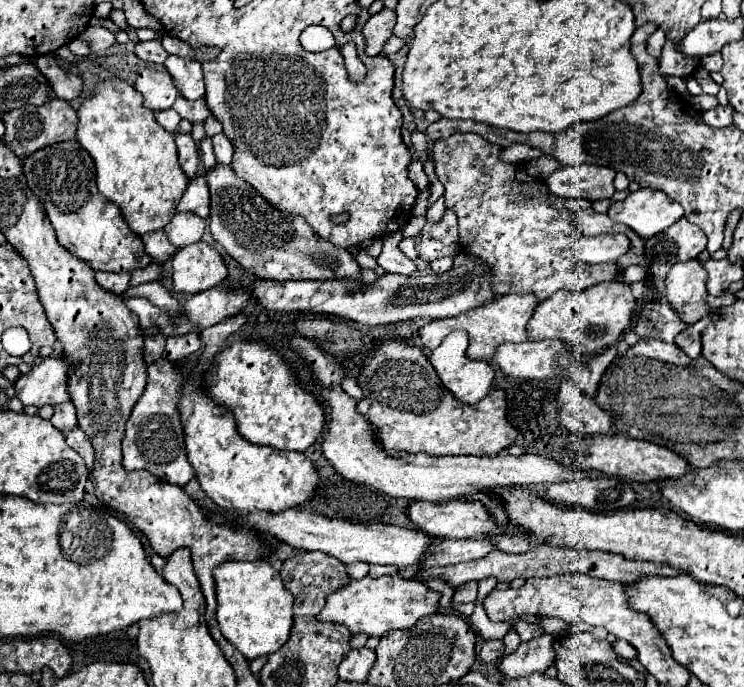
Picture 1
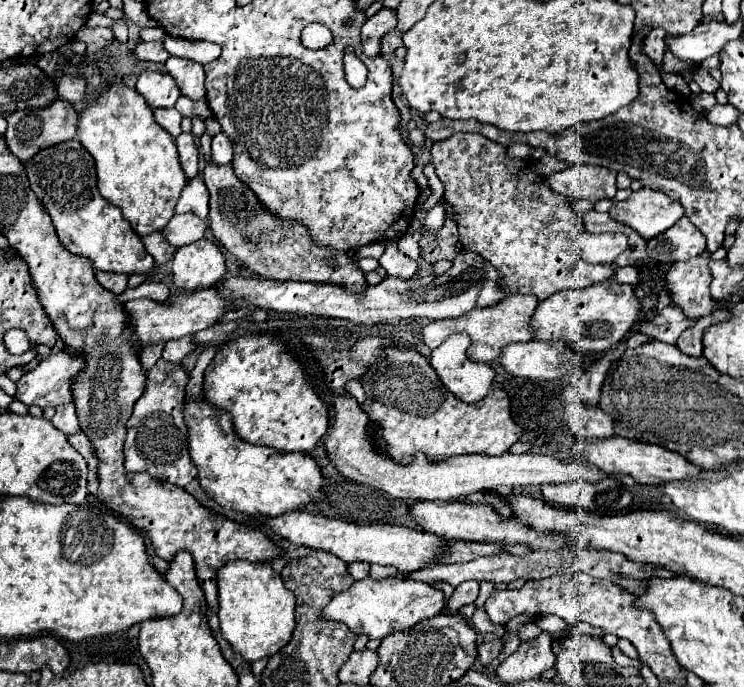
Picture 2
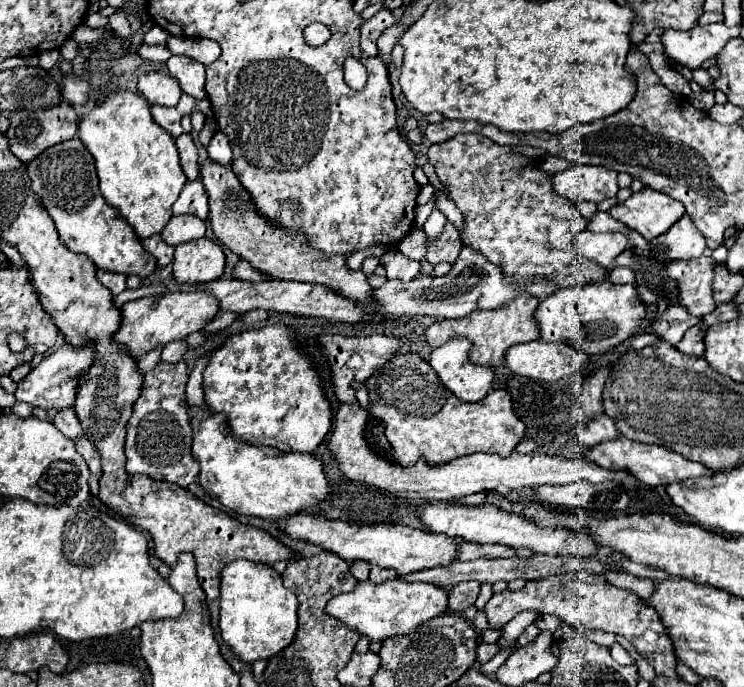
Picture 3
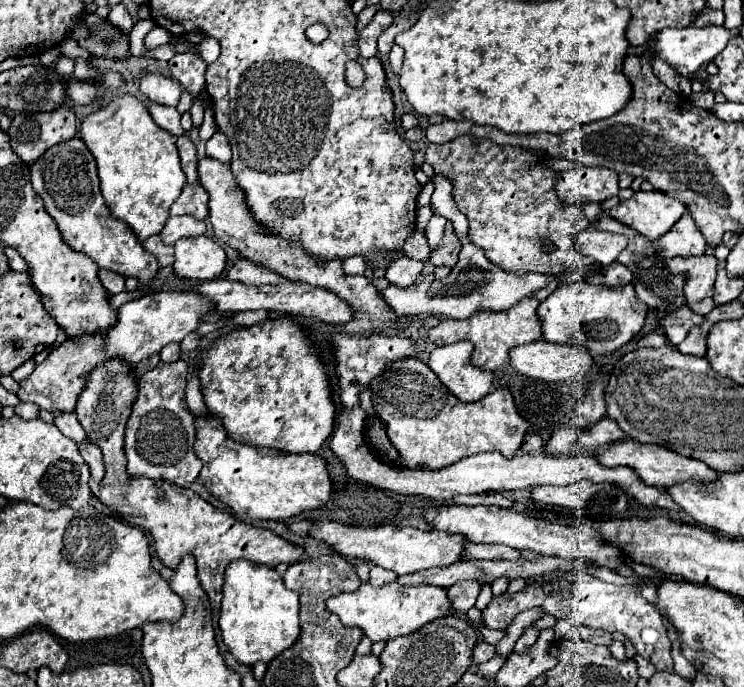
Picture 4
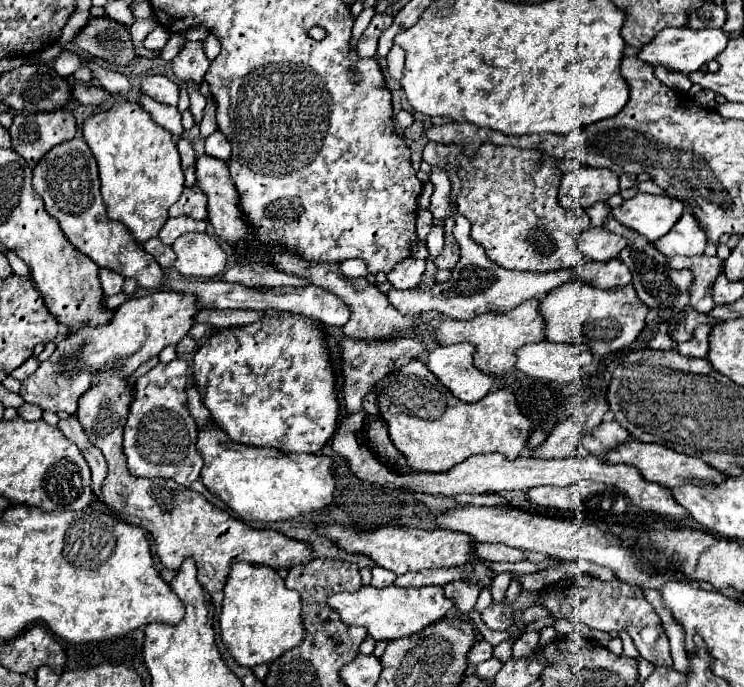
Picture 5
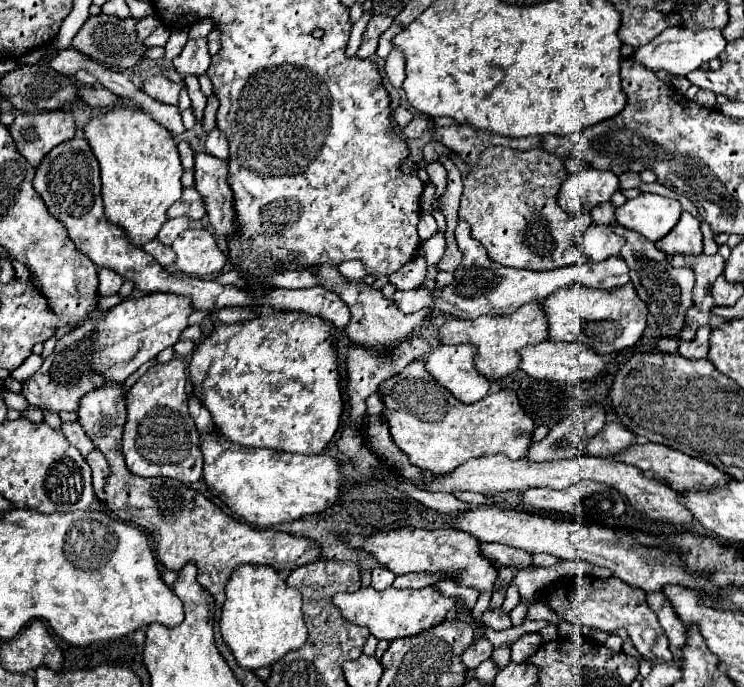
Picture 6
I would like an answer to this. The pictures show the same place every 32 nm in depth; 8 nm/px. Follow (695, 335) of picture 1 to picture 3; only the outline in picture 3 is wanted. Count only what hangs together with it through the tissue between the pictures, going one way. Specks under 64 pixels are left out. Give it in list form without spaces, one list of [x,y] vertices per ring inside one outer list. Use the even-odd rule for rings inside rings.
[[[700,322],[694,328],[690,328],[684,338],[680,340],[680,344],[676,346],[682,354],[690,354],[690,356],[704,356],[704,336],[706,330],[710,328],[710,324]]]

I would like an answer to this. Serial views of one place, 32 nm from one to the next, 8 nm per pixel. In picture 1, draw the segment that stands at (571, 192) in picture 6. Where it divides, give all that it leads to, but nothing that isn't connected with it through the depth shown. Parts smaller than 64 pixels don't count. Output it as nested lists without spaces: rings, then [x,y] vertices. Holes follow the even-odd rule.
[[[580,164],[564,166],[546,178],[546,184],[554,196],[562,198],[584,198],[590,202],[612,198],[616,172],[606,166]]]

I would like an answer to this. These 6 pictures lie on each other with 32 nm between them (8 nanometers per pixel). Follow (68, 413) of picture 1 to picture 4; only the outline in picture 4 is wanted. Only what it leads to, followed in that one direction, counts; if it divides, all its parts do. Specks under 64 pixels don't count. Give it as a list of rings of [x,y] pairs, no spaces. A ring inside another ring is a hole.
[[[58,414],[58,416],[56,416],[56,426],[58,426],[70,440],[74,440],[78,446],[80,446],[84,440],[88,440],[88,438],[86,438],[86,432],[80,428],[80,422],[78,422],[76,414]]]

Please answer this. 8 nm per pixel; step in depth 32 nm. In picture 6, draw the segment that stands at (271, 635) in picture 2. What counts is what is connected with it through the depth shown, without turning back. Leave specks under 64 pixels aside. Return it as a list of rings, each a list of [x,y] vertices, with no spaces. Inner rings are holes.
[[[244,564],[234,570],[226,584],[226,602],[220,618],[220,632],[230,646],[236,662],[246,670],[272,666],[290,650],[302,648],[308,628],[302,616],[302,596],[290,588],[274,568]]]

